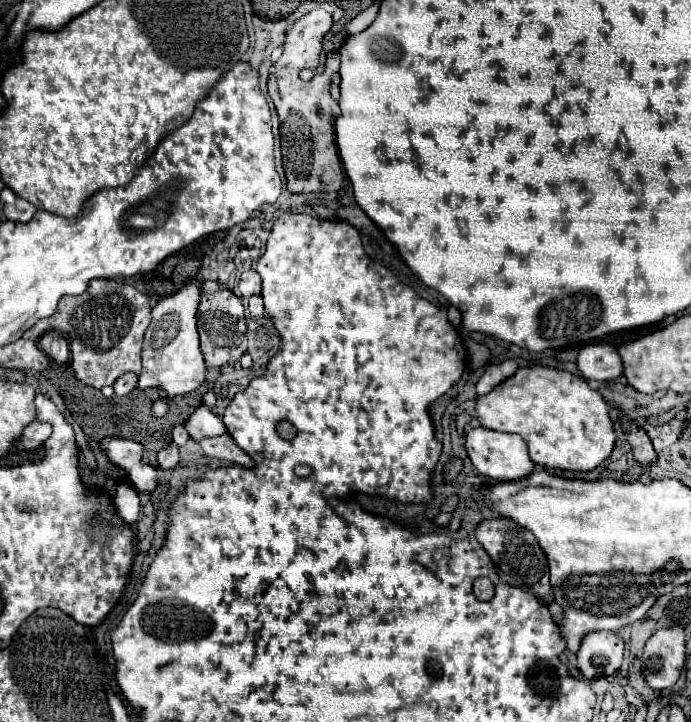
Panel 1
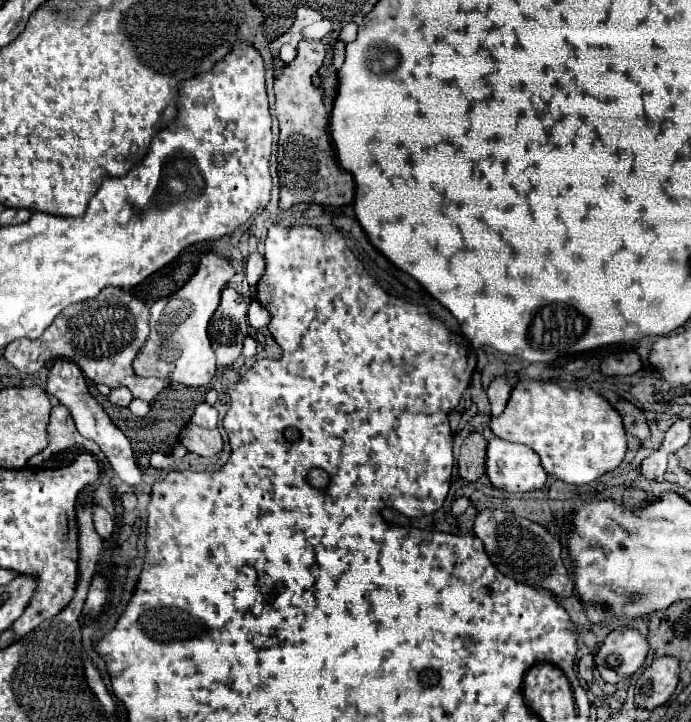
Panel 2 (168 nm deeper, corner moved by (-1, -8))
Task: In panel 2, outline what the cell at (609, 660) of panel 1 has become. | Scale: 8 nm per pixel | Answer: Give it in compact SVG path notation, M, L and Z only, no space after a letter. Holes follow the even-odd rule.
M632 627L610 631L594 653L594 665L608 683L618 683L638 671L648 655L648 641Z

